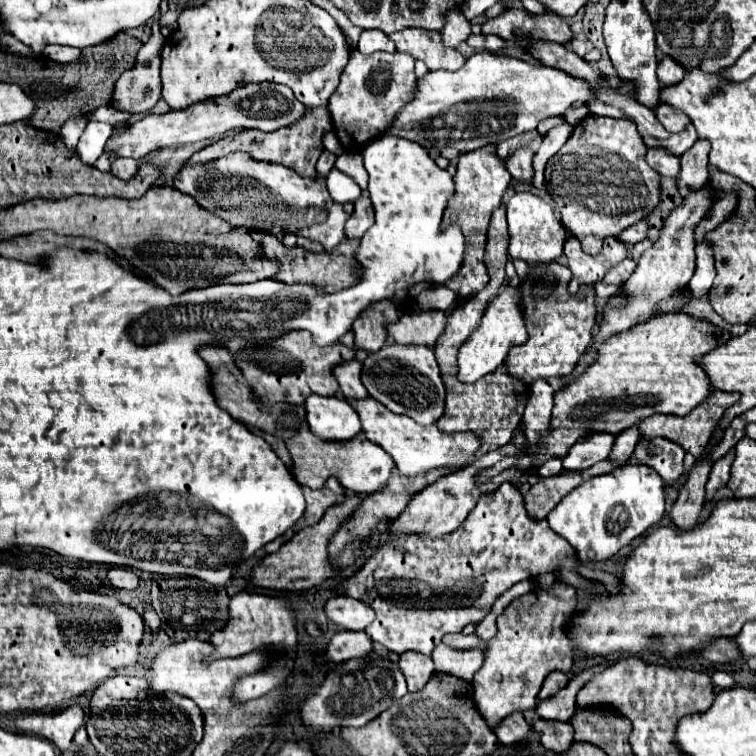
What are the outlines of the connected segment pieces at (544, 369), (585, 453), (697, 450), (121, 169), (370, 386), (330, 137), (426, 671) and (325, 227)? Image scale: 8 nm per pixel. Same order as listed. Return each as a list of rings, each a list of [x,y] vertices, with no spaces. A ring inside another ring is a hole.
[[[535,264],[529,270],[525,282],[519,282],[525,304],[525,324],[529,340],[511,348],[505,364],[511,376],[531,384],[535,378],[561,378],[571,374],[579,358],[591,344],[591,332],[597,324],[597,306],[593,286],[581,286],[577,294],[567,292],[571,270],[563,264]]]
[[[589,434],[583,438],[583,442],[577,442],[571,446],[567,456],[563,458],[563,468],[565,470],[585,470],[599,460],[609,458],[611,450],[615,444],[613,434]]]
[[[715,390],[705,402],[701,402],[689,418],[683,418],[683,416],[675,416],[675,414],[655,414],[655,416],[649,416],[645,418],[643,422],[639,422],[639,430],[641,430],[641,436],[645,438],[655,438],[655,436],[663,436],[667,440],[673,440],[677,444],[681,444],[687,452],[691,452],[695,458],[703,456],[703,452],[707,450],[715,430],[719,428],[719,422],[723,420],[723,414],[729,406],[733,406],[737,400],[741,398],[741,394],[737,392],[721,392],[721,390]]]
[[[115,158],[111,162],[111,174],[121,178],[121,180],[129,180],[129,178],[135,176],[137,166],[139,166],[139,162],[135,162],[131,158]]]
[[[387,344],[365,358],[361,378],[371,398],[379,400],[391,412],[409,416],[423,426],[439,422],[445,412],[445,384],[433,348]]]
[[[333,130],[328,131],[323,137],[324,149],[332,152],[336,156],[343,154],[346,150],[341,146],[337,135]]]
[[[403,652],[399,656],[399,668],[407,680],[409,692],[419,692],[435,672],[431,656],[423,656],[419,652]]]
[[[243,152],[207,164],[183,166],[173,182],[177,190],[191,194],[199,206],[215,212],[235,228],[247,226],[253,230],[257,228],[259,232],[273,232],[279,240],[283,238],[283,232],[291,232],[321,242],[327,252],[345,238],[343,228],[353,212],[353,204],[335,204],[329,198],[323,176],[303,178],[287,166],[255,162]],[[197,190],[201,192],[199,198]]]

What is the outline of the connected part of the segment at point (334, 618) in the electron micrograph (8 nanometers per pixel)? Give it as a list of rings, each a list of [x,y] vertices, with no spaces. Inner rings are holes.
[[[349,596],[329,598],[325,604],[325,614],[333,624],[341,626],[343,630],[365,630],[375,618],[373,610],[367,604]]]

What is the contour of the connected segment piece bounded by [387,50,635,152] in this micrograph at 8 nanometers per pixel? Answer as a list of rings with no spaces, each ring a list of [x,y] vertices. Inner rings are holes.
[[[483,50],[467,58],[463,68],[455,72],[435,70],[425,78],[419,78],[413,100],[399,110],[387,134],[419,142],[427,150],[453,146],[461,152],[469,152],[533,130],[541,120],[563,114],[573,102],[587,104],[601,92],[603,84],[619,90],[619,94],[635,98],[635,84],[621,78],[609,80],[601,74],[599,80],[591,84],[589,80],[579,76],[575,78],[573,74],[557,68]]]

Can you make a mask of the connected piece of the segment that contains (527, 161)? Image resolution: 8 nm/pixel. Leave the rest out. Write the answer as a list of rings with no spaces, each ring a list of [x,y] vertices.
[[[519,148],[511,158],[507,158],[507,170],[511,176],[519,182],[533,182],[533,166],[531,166],[533,150],[531,148]]]

